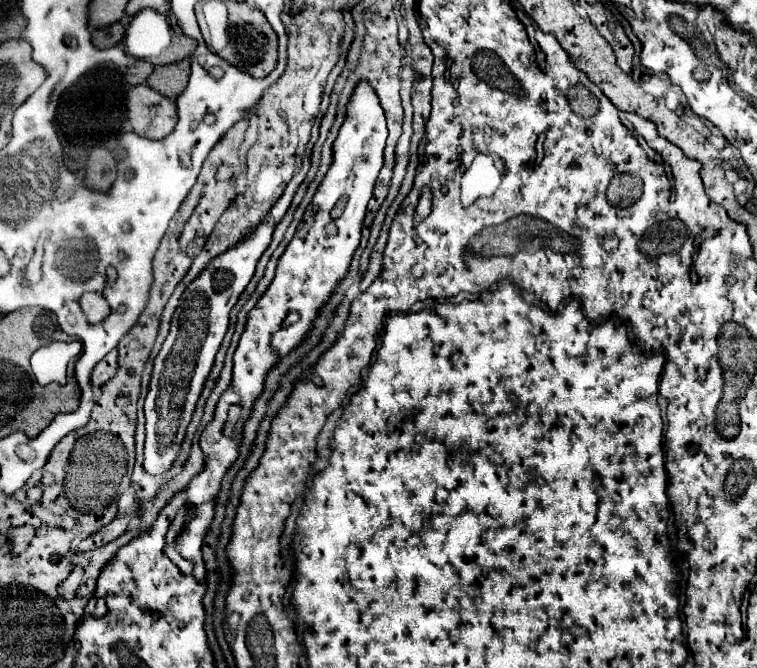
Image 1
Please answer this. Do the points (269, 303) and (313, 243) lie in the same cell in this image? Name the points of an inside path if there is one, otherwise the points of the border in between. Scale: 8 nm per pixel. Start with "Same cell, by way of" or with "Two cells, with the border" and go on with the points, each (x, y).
Same cell, by way of (273, 308), (280, 275)

